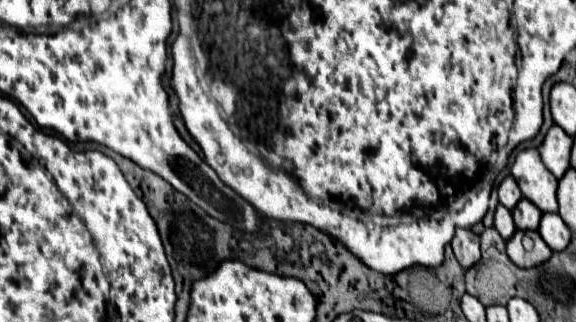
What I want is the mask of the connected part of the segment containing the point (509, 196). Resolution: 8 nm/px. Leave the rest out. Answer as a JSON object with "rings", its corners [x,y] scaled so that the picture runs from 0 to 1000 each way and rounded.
{"rings":[[[880,547],[870,578],[866,578],[866,627],[880,646],[880,652],[891,652],[894,634],[905,621],[905,590],[898,578],[898,565],[891,559],[891,547]]]}

